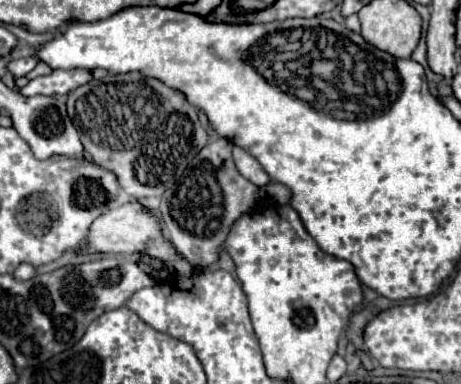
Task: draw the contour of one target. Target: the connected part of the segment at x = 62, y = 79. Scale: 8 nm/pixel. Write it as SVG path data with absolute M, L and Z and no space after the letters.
M55 69L45 77L37 77L33 81L29 81L25 87L19 89L21 95L67 95L73 89L89 83L93 79L91 71L87 69L71 69L71 71L63 71L63 69Z

